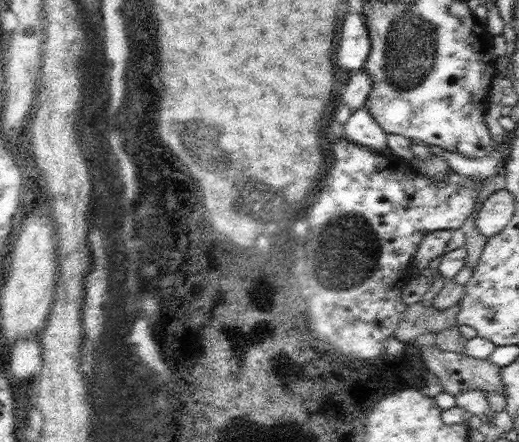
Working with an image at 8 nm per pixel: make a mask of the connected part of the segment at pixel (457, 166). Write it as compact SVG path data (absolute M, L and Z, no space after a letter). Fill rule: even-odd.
M411 139L409 143L423 145L429 151L429 155L433 155L433 157L443 157L443 161L449 165L451 173L457 173L461 179L467 179L467 181L475 181L475 179L485 181L485 179L497 175L499 169L501 169L501 161L499 161L501 151L499 149L491 157L467 159L467 157L459 157L459 153L447 153L447 151L441 151L439 147L435 147L435 145L421 143L421 141L415 141L415 139Z

